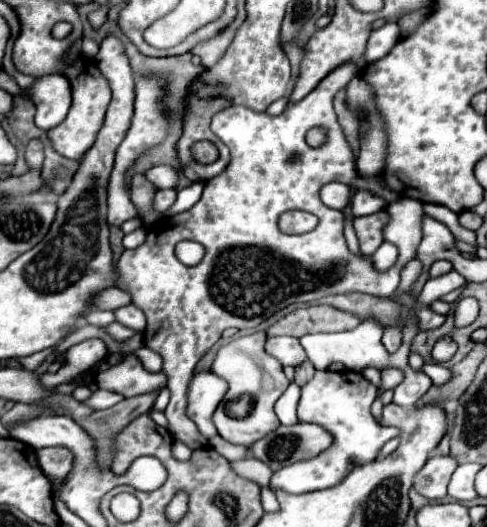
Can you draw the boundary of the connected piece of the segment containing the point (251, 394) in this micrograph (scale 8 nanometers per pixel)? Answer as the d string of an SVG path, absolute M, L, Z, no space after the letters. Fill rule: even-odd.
M254 332L250 336L236 338L218 350L218 356L212 364L212 372L228 382L228 392L218 410L214 412L214 426L218 428L218 434L232 444L250 446L252 442L264 438L268 432L280 426L280 420L274 414L274 404L290 382L282 372L282 364L266 354L264 342L264 332ZM238 402L248 402L248 412L238 410Z

